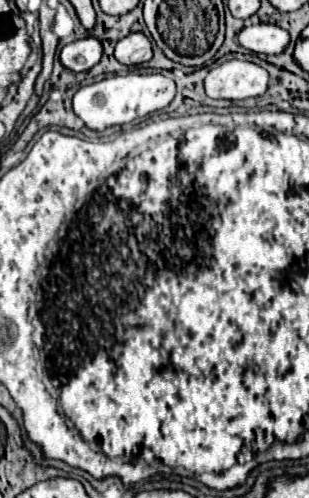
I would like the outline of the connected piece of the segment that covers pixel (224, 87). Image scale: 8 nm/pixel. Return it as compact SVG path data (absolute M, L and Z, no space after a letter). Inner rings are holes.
M232 59L213 66L204 79L204 87L212 99L258 97L268 87L268 73L256 63Z

